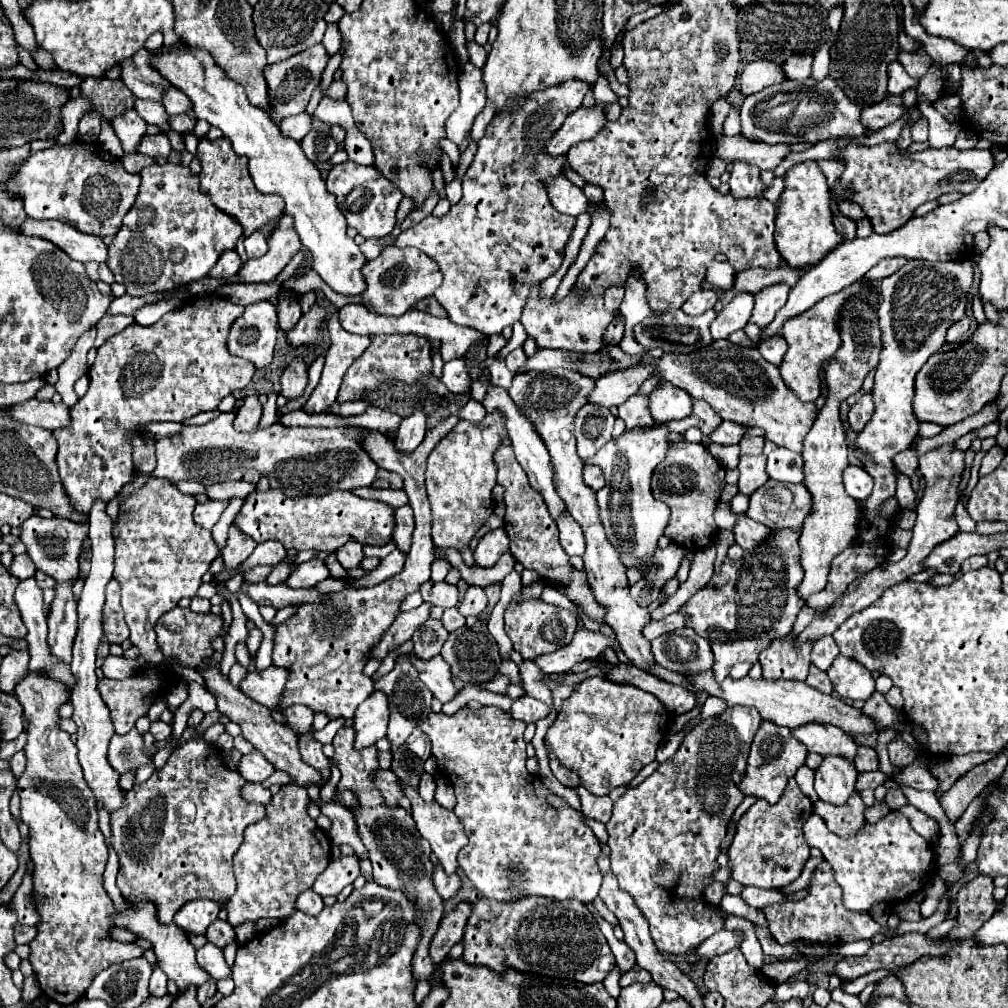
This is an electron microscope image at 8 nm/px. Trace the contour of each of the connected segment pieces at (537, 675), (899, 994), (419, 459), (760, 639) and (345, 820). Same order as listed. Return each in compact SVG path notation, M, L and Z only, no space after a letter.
M524 661L520 665L520 681L522 681L524 691L530 697L536 697L552 707L552 697L550 697L552 693L548 689L548 685L544 683L544 673L538 671L538 667L534 667L534 661Z
M888 975L888 977L880 979L876 983L876 991L874 993L886 993L886 995L892 995L892 997L908 1003L908 997L904 993L904 985L902 985L902 981L896 975Z
M450 415L440 421L436 427L426 431L424 441L416 451L402 453L396 451L394 443L382 433L364 433L362 447L372 455L380 469L394 471L404 479L404 491L408 493L410 507L414 509L414 539L412 549L406 557L406 565L394 577L382 581L370 589L342 589L332 593L324 603L306 603L296 609L296 613L284 623L276 625L274 631L274 651L272 663L276 667L284 667L288 671L288 687L284 689L284 699L280 699L280 707L276 711L284 711L292 705L306 705L314 713L324 713L328 719L352 719L356 707L374 691L372 677L364 675L364 665L376 647L376 641L384 635L384 631L392 625L398 615L398 607L402 599L420 589L422 583L430 579L430 565L434 561L432 553L432 537L430 537L430 503L424 491L424 467L430 451L456 427L458 417Z
M778 529L772 531L756 551L744 551L740 561L726 559L720 573L716 573L704 589L694 593L688 603L678 609L678 613L686 617L684 627L694 629L712 645L712 669L718 683L722 683L724 677L746 677L758 661L760 651L774 639L792 631L796 615L804 605L804 599L796 595L802 577L804 569L800 565L798 531Z
M322 797L316 799L314 803L318 805L320 813L326 815L332 821L332 825L328 829L330 841L348 843L348 845L354 847L358 857L368 857L368 851L366 851L366 847L362 845L362 841L360 841L360 837L356 833L356 825L354 825L352 813L348 809L344 809L342 805L338 805L336 801L322 801Z

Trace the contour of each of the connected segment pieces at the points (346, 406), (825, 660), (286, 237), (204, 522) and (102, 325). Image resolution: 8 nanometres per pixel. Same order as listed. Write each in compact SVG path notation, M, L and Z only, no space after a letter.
M364 400L355 402L338 403L335 401L327 410L328 413L343 417L355 416L364 413L371 404Z
M824 635L822 639L818 639L812 647L812 663L822 669L828 671L828 667L832 665L832 661L838 657L838 647L836 641L832 639L832 635Z
M282 217L278 229L272 233L270 249L260 259L248 259L246 265L238 271L242 283L266 283L274 279L286 263L298 253L300 237L292 227L292 217Z
M208 499L206 503L198 503L194 509L194 521L204 529L212 529L218 523L226 505L228 501L212 501L212 499Z
M104 315L102 319L100 319L100 323L96 325L96 331L98 331L98 335L96 335L96 341L94 341L94 347L98 349L106 339L116 335L120 331L124 330L130 323L134 323L134 319L132 316L124 316L124 315Z

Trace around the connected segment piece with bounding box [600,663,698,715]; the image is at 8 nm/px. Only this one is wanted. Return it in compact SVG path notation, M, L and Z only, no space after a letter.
M600 663L600 665L610 667L610 671L608 671L610 681L616 681L616 683L628 681L628 683L656 695L656 699L660 699L664 703L664 707L668 707L670 713L682 715L682 713L692 711L698 705L698 697L696 697L694 691L688 691L682 685L672 685L672 683L666 683L662 679L656 679L654 675L644 673L638 667L624 665L624 663L618 665L618 667L614 667L610 663Z

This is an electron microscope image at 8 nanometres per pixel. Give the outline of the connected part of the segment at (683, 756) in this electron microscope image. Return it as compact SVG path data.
M730 707L730 709L726 709L726 711L722 711L722 713L714 715L714 717L708 717L708 719L704 719L704 721L700 721L698 725L694 725L694 727L686 733L684 741L680 743L680 747L678 747L678 751L674 753L672 759L668 759L668 761L664 761L662 765L658 765L658 769L656 769L646 781L642 781L638 787L628 789L628 791L614 803L612 819L610 819L608 825L606 825L606 829L608 829L608 847L610 847L610 851L612 851L612 853L610 853L612 871L614 871L614 875L618 877L620 889L628 891L628 893L634 897L636 905L640 907L640 911L642 911L644 917L648 919L648 923L650 923L650 933L652 933L652 939L654 939L658 951L662 951L662 953L666 953L666 955L670 955L670 957L678 957L678 955L686 955L686 953L694 951L694 949L696 949L704 939L708 939L712 933L724 929L724 917L722 917L722 913L720 913L720 911L714 911L708 903L704 903L702 891L704 891L706 885L712 881L712 879L710 879L712 873L718 869L716 857L720 855L720 843L722 843L722 839L724 839L724 835L726 835L726 825L728 825L728 821L730 821L734 809L736 809L736 807L742 803L742 799L744 799L744 795L742 795L742 791L740 791L740 781L742 781L744 771L746 771L746 757L748 757L748 753L750 753L750 743L752 743L752 739L754 739L754 735L756 735L760 723L762 723L760 713L758 713L756 709L748 709L748 707Z

